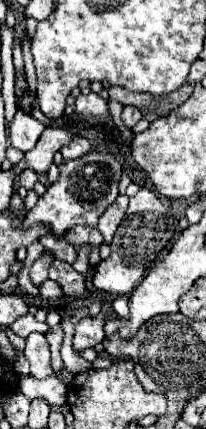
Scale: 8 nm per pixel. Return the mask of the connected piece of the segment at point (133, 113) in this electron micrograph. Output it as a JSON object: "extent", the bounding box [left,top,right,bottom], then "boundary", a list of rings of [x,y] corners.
{"extent":[121,106,141,128],"boundary":[[[123,106],[121,118],[123,118],[123,122],[125,122],[127,128],[133,128],[133,126],[141,120],[141,112],[139,112],[139,108],[135,108],[135,106]]]}

